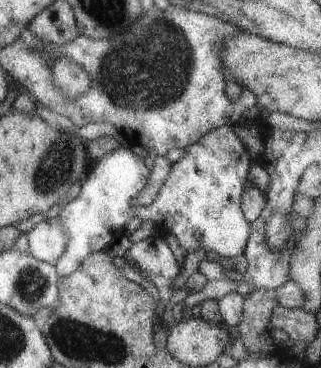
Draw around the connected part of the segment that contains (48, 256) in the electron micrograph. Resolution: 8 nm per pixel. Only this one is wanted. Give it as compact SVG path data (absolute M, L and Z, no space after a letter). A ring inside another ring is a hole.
M57 218L50 220L46 219L42 222L31 221L27 225L24 234L26 235L26 240L28 241L26 253L35 260L54 265L65 248L66 236L61 230L61 227L57 224Z

